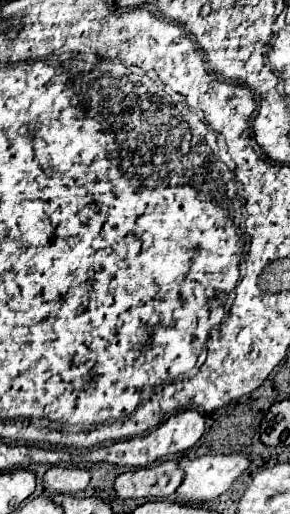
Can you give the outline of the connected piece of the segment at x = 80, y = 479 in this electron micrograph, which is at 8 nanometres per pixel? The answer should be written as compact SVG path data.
M50 467L44 475L48 491L56 493L78 493L90 483L90 473L76 467Z

